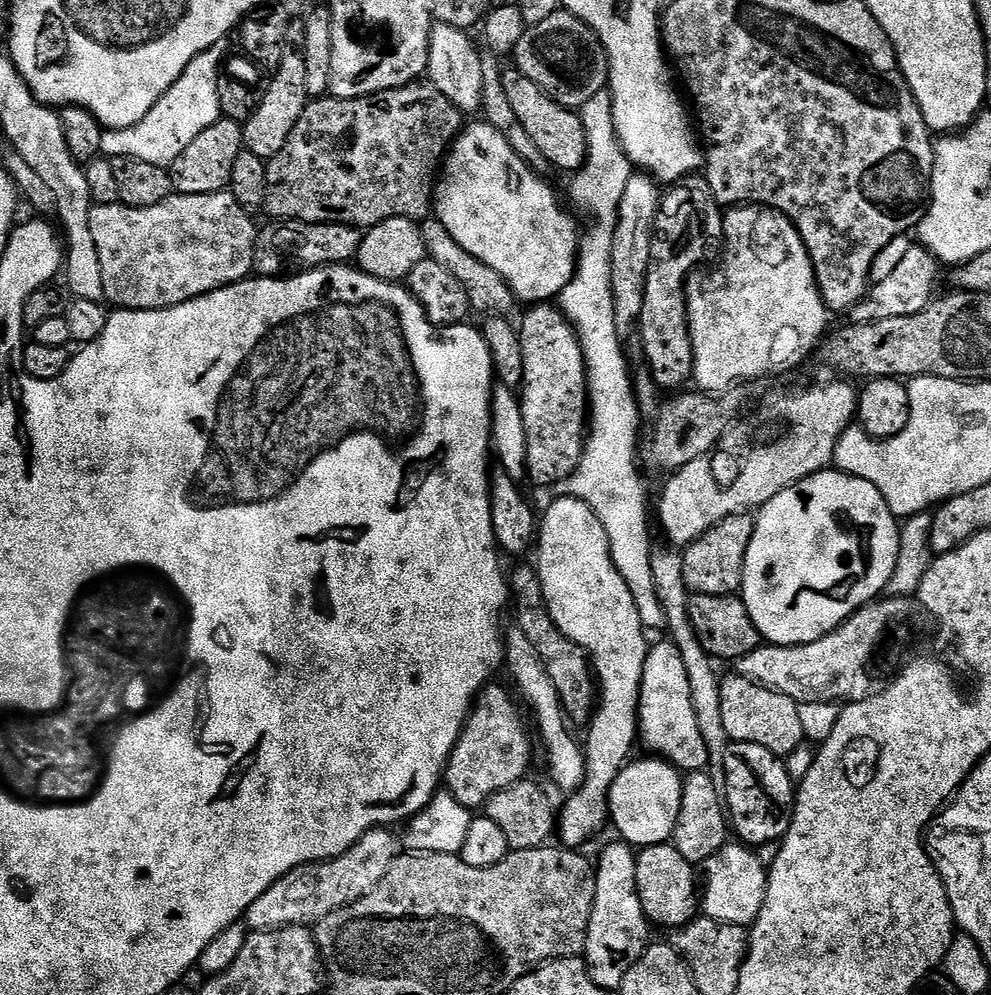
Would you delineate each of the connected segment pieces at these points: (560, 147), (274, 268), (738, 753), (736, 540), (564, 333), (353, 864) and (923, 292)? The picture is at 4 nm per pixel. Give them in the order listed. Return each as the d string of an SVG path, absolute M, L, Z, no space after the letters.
M515 66L503 69L502 84L506 90L507 101L511 109L518 116L518 122L522 124L531 140L538 146L538 150L545 156L547 163L553 168L561 168L564 172L575 174L584 167L588 158L588 147L586 146L586 130L582 124L579 111L562 106L554 102L539 88L526 74L522 74Z
M272 220L256 233L253 273L257 277L287 278L311 268L355 261L365 233L349 224L307 224L301 220Z
M729 743L725 750L726 790L724 802L726 811L730 817L730 828L736 832L741 841L748 846L756 844L772 844L783 841L788 827L792 824L792 809L796 807L797 785L788 772L787 763L781 757L776 756L766 746L754 746L753 744Z
M739 512L730 518L722 518L706 534L683 549L685 585L692 594L731 596L744 586L746 550L750 550L750 538L754 538L756 516Z
M555 303L534 304L527 309L518 331L522 342L522 363L526 366L524 387L518 395L522 406L522 422L526 422L527 477L540 486L555 487L577 470L589 431L587 367L582 346L571 322Z
M387 827L372 828L362 834L362 838L346 850L346 854L335 856L332 860L319 860L317 864L303 864L278 878L278 882L274 882L274 886L270 886L266 894L248 908L246 923L249 929L252 932L269 932L279 928L314 926L326 918L326 914L370 894L370 890L386 878L386 870L390 870L398 855L398 836L392 832L395 831Z
M913 246L902 257L902 262L887 278L875 281L850 313L851 323L867 324L870 320L885 320L886 318L906 318L926 310L933 300L937 299L936 287L940 284L942 265L931 250L923 246Z

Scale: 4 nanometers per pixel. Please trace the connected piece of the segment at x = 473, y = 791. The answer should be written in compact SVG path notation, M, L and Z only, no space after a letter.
M488 683L476 696L472 712L444 768L443 787L458 798L462 806L473 810L483 809L498 790L506 790L506 786L525 779L532 764L532 740L528 737L524 716L512 701L513 693L496 683Z

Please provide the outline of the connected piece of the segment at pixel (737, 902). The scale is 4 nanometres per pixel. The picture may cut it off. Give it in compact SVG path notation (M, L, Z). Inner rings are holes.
M740 842L723 844L709 860L702 865L702 912L712 920L726 922L727 924L742 924L751 926L756 923L758 914L766 902L768 889L768 868L755 856L751 847Z

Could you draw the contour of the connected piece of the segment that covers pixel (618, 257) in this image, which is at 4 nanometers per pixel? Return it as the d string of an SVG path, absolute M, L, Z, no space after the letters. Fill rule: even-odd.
M633 174L619 190L621 192L620 205L616 208L616 229L610 237L612 245L610 274L613 275L614 313L618 330L621 336L628 338L631 332L633 335L637 331L640 323L662 188L647 174Z

